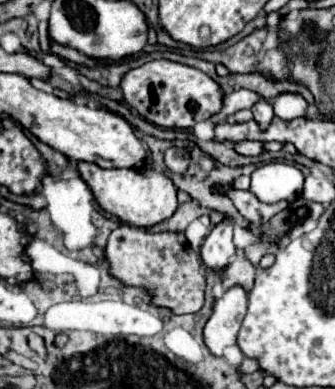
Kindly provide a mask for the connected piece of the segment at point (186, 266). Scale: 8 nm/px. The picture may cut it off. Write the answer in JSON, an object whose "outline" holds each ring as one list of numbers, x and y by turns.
{"outline":[[121,224,109,236,107,260,111,274,123,284,143,286,153,296,153,304,171,308,175,314,199,312,205,298,205,274,199,254,189,246,181,232,147,232,143,228]]}

